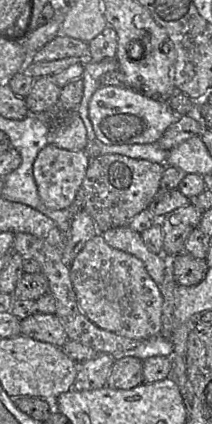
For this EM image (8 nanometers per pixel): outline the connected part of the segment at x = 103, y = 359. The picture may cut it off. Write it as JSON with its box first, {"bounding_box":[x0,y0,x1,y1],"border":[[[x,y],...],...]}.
{"bounding_box":[72,353,114,390],"border":[[[100,353],[91,360],[77,362],[77,375],[72,386],[73,389],[94,390],[106,386],[114,361],[111,355]]]}

